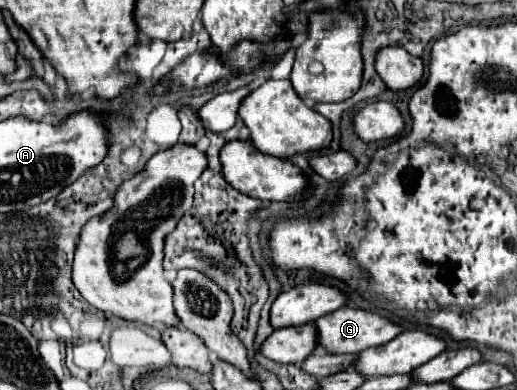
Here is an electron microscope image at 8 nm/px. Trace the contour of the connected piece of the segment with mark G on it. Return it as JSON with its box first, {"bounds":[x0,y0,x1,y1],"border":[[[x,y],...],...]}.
{"bounds":[314,307,402,355],"border":[[[342,307],[334,313],[322,315],[314,321],[314,325],[318,329],[318,345],[324,347],[326,353],[332,353],[332,355],[336,355],[336,353],[356,355],[362,349],[384,345],[386,341],[392,341],[398,333],[402,333],[402,327],[398,327],[390,319],[384,319],[376,313],[368,313],[362,309],[354,309],[354,307]]]}

